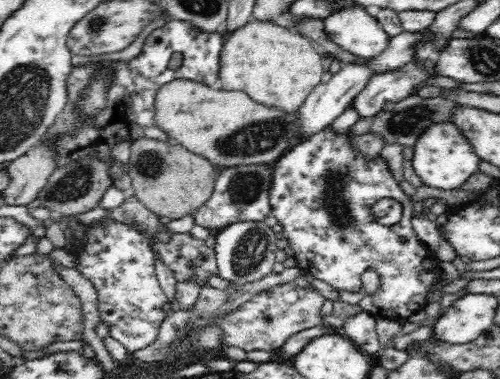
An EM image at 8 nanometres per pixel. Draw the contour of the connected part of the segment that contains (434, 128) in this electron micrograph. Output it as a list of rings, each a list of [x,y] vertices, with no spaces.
[[[451,122],[430,124],[419,135],[412,148],[411,162],[415,174],[421,178],[423,185],[441,190],[458,189],[469,176],[477,172],[477,166],[481,162],[473,154],[467,139],[463,138],[458,128]]]

